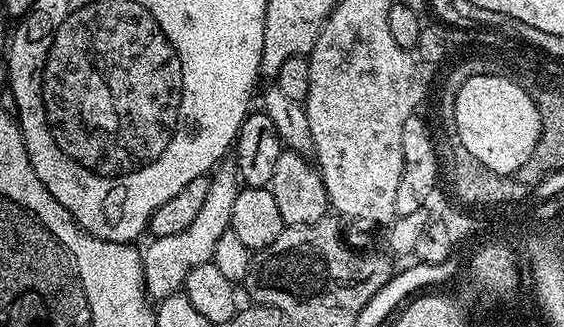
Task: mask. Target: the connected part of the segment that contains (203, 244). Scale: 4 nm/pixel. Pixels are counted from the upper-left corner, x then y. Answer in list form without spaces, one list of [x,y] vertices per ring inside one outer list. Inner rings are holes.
[[[219,167],[210,174],[209,195],[205,195],[205,203],[201,207],[201,211],[197,211],[197,219],[193,219],[193,223],[189,223],[189,227],[185,227],[185,231],[177,231],[177,235],[165,235],[148,240],[147,246],[142,246],[141,256],[143,259],[143,288],[147,290],[148,298],[162,299],[173,293],[182,290],[185,279],[189,275],[189,271],[193,271],[193,267],[197,267],[201,263],[211,260],[213,251],[217,247],[217,239],[221,239],[221,235],[225,235],[225,231],[231,228],[231,216],[233,215],[233,199],[237,199],[241,188],[241,182],[234,168],[228,167],[223,169]]]

